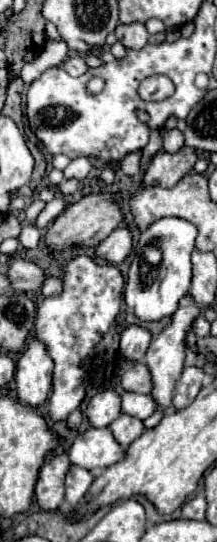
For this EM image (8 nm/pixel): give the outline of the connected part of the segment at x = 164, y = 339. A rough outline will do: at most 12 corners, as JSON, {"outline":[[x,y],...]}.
{"outline":[[185,296],[171,324],[151,342],[145,362],[157,410],[155,428],[171,408],[183,372],[185,336],[199,308]]}

